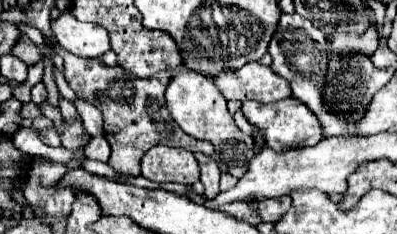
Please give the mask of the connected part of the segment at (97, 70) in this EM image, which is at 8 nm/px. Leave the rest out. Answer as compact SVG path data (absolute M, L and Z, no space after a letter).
M55 47L55 53L59 53L65 59L65 79L69 83L69 87L75 93L79 93L81 97L85 97L87 101L91 101L101 111L103 123L105 123L105 127L103 127L105 139L111 145L111 157L107 163L117 173L129 175L129 177L139 177L141 175L139 173L141 157L155 145L181 147L191 153L201 151L205 155L213 155L211 143L193 139L187 133L183 133L179 129L179 125L173 121L171 113L167 111L165 89L167 89L171 77L175 77L175 73L163 71L163 73L155 73L147 79L141 79L141 77L135 77L133 73L127 73L119 65L109 67L101 59L99 61L79 59L59 47Z

